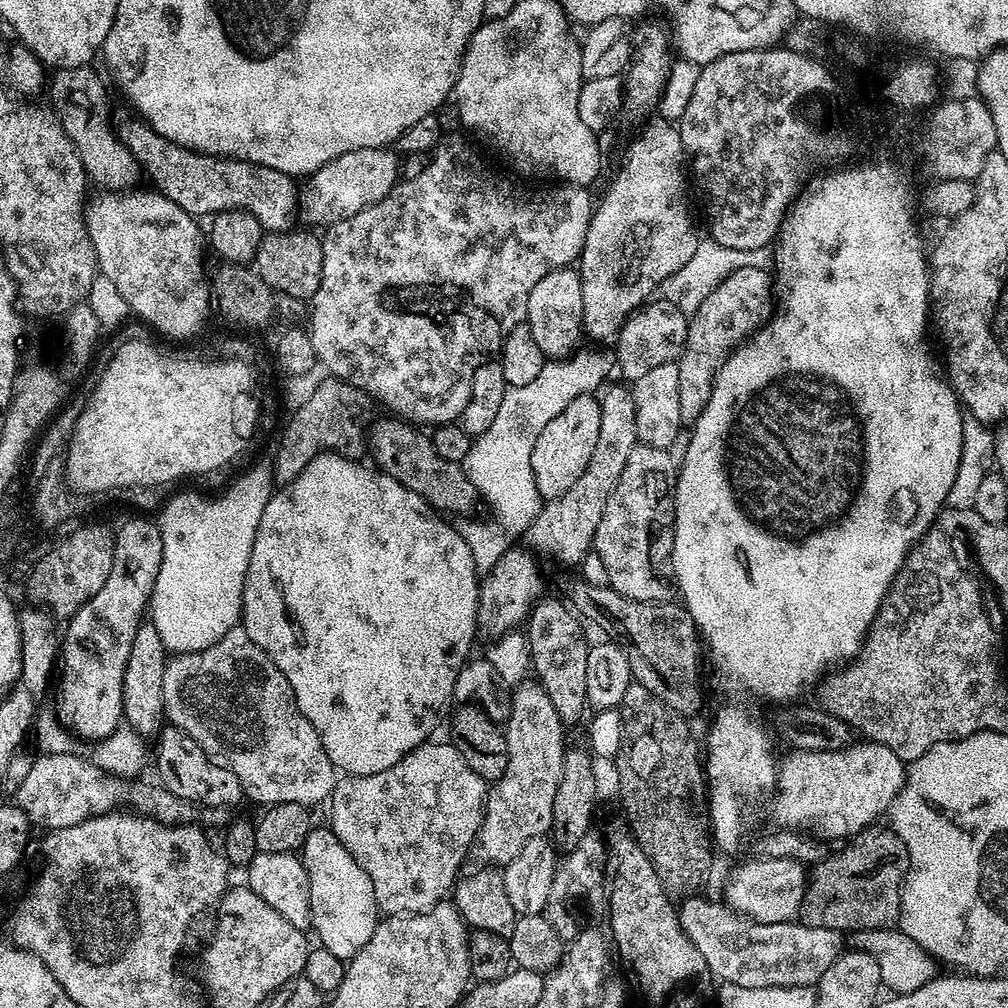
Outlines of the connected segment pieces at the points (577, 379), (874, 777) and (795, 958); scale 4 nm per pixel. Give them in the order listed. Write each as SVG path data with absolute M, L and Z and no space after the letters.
M610 346L579 347L563 360L546 360L542 372L529 385L508 388L502 396L493 425L473 439L462 467L468 480L475 486L479 497L488 502L489 508L504 527L494 522L470 522L462 530L462 537L474 558L477 575L485 576L508 551L508 536L525 535L537 520L544 499L534 481L531 457L542 429L580 396L593 395L604 380L615 371L616 352Z
M853 742L848 748L833 752L802 752L789 751L789 756L779 761L776 773L777 789L771 797L772 816L781 829L792 829L798 832L808 832L820 837L825 842L844 840L861 833L866 828L873 827L880 815L887 813L892 807L892 801L904 787L906 779L905 761L881 744L871 742Z
M690 894L679 903L677 917L713 977L743 989L813 987L844 950L839 929L810 927L795 920L760 923L733 911L727 903Z

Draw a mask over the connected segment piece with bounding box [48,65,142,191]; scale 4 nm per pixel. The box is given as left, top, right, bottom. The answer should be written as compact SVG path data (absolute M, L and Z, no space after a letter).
M89 65L55 69L48 80L51 107L79 154L85 177L105 191L127 191L142 176L137 160L116 135L106 100L103 80Z

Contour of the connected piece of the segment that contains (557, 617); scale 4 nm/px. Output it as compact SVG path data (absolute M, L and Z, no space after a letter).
M537 599L526 621L526 641L531 656L531 671L544 687L554 710L566 728L572 728L588 708L586 696L586 658L590 647L584 641L584 632L577 613L563 599Z

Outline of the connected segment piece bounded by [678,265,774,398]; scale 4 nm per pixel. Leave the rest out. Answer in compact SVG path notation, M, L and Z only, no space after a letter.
M742 266L734 270L706 298L688 322L688 341L680 353L680 386L685 393L693 392L707 398L716 381L716 369L737 344L748 339L756 329L768 323L774 311L774 280L764 266Z

